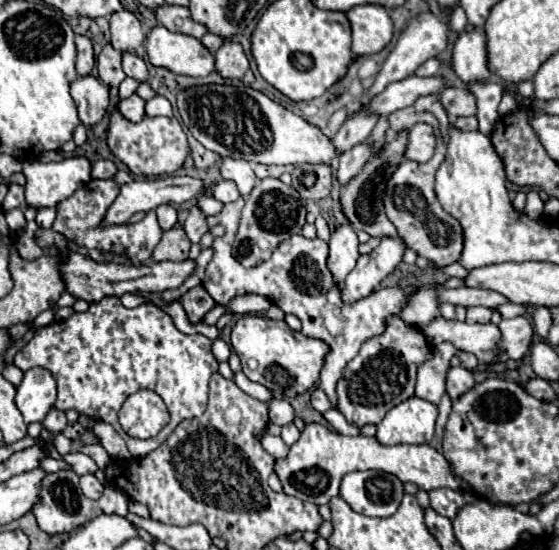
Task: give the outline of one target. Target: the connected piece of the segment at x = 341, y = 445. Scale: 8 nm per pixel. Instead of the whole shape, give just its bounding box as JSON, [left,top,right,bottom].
[275,423,467,505]

